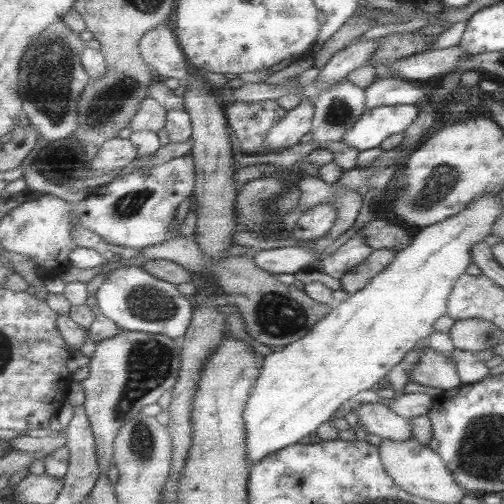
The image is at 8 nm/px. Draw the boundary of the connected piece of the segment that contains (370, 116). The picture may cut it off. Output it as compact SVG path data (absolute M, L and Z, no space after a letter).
M419 104L399 106L378 106L366 110L348 129L342 141L358 151L380 147L380 144L394 134L404 134L406 128L416 120Z

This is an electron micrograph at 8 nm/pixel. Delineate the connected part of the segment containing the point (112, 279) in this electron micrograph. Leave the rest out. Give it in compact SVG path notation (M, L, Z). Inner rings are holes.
M126 266L109 272L95 294L100 314L113 320L122 331L165 334L180 341L193 315L193 299L182 295L175 284L160 280L141 266Z

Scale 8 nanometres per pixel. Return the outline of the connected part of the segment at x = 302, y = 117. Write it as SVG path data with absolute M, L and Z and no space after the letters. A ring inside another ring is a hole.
M302 98L300 105L286 111L286 116L266 134L262 152L272 153L299 144L310 133L313 116L314 102Z

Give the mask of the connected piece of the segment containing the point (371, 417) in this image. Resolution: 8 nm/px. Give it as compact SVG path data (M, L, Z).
M386 401L376 404L353 404L352 411L358 415L359 422L362 422L363 428L366 428L368 434L376 434L383 440L410 440L413 438L411 419L394 414Z

